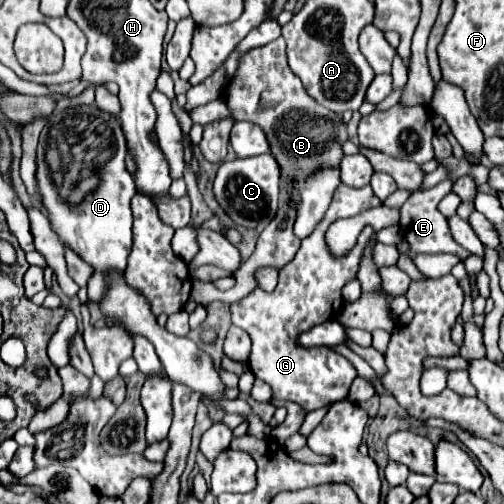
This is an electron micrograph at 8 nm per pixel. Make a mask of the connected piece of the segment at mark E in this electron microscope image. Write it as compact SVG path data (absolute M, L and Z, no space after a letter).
M445 179L431 189L421 189L417 193L411 193L411 197L401 207L399 225L401 225L401 231L403 231L403 239L409 243L411 253L455 253L461 259L467 257L467 251L463 247L459 247L455 243L455 239L451 237L447 217L441 215L441 211L437 209L439 201L451 191L451 187L453 187L453 181Z

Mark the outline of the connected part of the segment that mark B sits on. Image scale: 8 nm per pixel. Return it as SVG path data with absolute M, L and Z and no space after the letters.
M267 43L239 57L239 67L227 83L225 103L237 121L259 125L269 141L269 151L279 163L283 185L303 185L307 177L329 167L337 169L343 159L343 143L349 141L347 125L341 115L313 101L299 77L289 69L285 43Z

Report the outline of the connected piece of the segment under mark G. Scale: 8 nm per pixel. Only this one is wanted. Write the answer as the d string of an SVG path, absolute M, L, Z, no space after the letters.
M339 185L339 189L333 195L329 211L325 213L323 221L315 227L315 233L301 241L301 247L293 257L293 261L289 261L285 269L281 269L279 285L275 287L275 291L267 293L267 291L253 289L249 297L243 299L243 303L239 301L231 305L233 325L239 325L241 329L245 329L253 341L249 369L253 371L255 377L259 377L271 387L273 401L279 401L279 399L293 401L293 403L299 403L303 409L313 411L319 407L329 407L347 397L353 379L357 377L357 371L353 365L345 357L331 351L329 347L301 349L296 344L296 340L301 332L308 331L316 324L323 323L339 313L339 303L343 307L341 289L349 281L357 279L363 251L375 233L373 227L367 225L361 231L353 251L347 257L337 259L327 251L323 241L327 227L335 219L359 215L361 211L373 209L377 205L381 205L381 201L369 185L361 189Z

